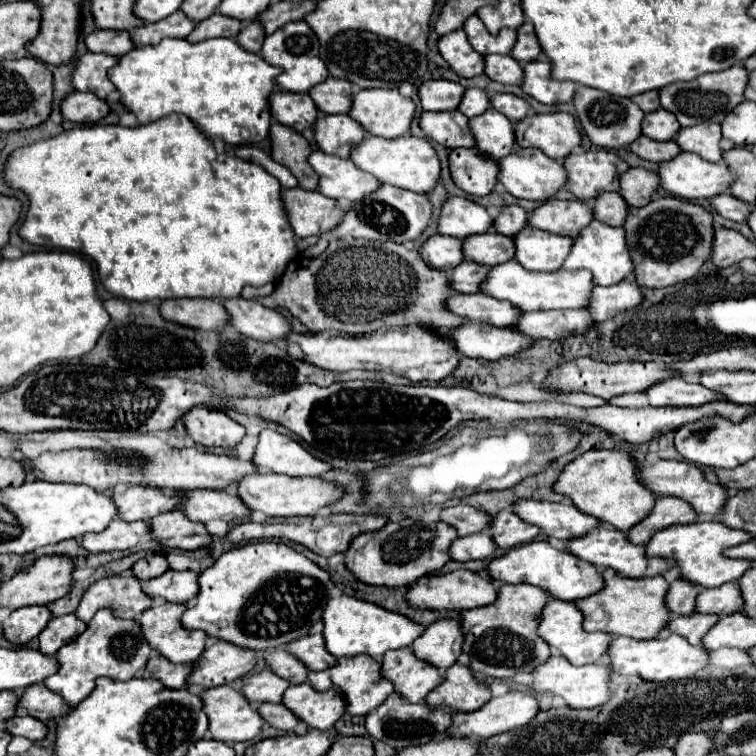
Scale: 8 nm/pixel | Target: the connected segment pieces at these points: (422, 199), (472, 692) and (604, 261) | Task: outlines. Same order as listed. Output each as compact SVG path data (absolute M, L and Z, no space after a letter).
M382 185L376 193L364 197L358 201L342 219L342 223L334 229L334 235L344 237L362 237L362 239L372 239L372 241L414 241L418 239L424 229L428 227L432 217L432 203L428 195L422 193L412 193L406 189L398 189L392 185Z
M454 663L444 671L442 683L428 693L426 705L432 709L450 707L454 711L476 711L488 703L488 699L492 699L490 689L474 679L470 667Z
M592 221L586 229L580 231L578 239L574 241L572 251L564 261L564 269L588 269L594 273L596 285L616 285L626 279L634 271L634 263L628 251L624 227L610 227L606 223Z

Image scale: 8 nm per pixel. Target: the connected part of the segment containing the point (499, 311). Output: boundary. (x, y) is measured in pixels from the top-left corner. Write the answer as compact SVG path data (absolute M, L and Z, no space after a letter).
M452 295L448 299L448 309L454 311L460 317L466 317L470 321L486 321L498 327L514 327L516 319L520 319L518 307L512 307L512 303L504 303L500 299L492 299L490 295Z

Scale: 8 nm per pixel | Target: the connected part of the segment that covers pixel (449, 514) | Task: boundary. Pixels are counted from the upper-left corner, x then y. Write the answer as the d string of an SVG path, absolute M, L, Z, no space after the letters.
M454 505L454 507L446 507L440 511L440 521L454 527L456 533L464 537L464 535L484 531L490 523L490 515L470 505Z

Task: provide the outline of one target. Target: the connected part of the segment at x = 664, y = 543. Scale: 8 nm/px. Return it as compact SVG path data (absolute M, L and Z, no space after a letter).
M690 523L690 525L672 525L668 529L658 531L648 543L646 543L646 557L666 557L674 559L676 567L680 569L680 577L696 583L698 587L720 587L722 583L738 581L740 575L750 567L746 559L726 559L722 551L726 547L740 545L744 541L750 541L752 537L744 531L730 529L722 523Z

